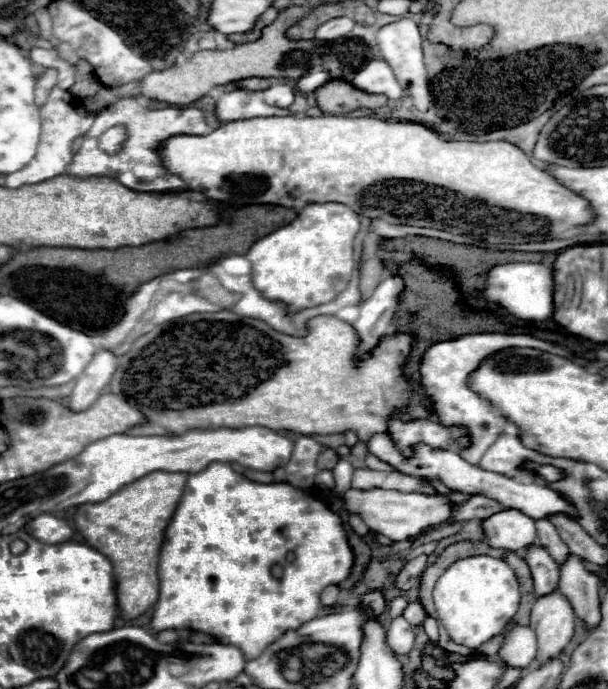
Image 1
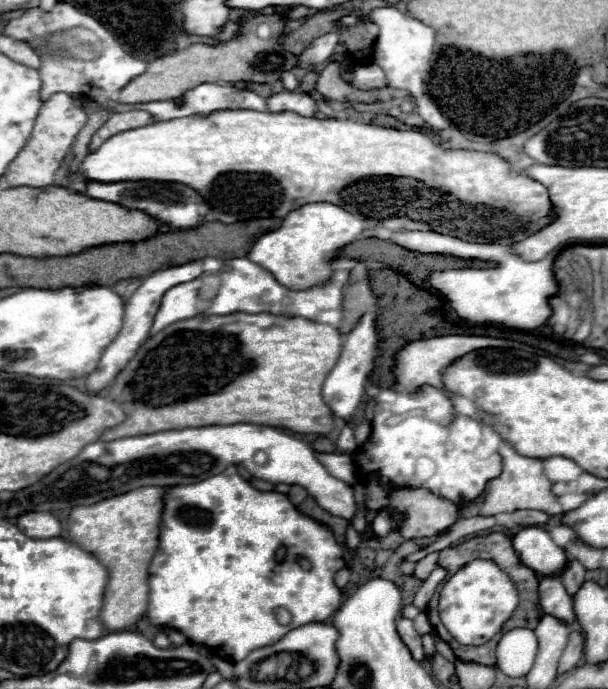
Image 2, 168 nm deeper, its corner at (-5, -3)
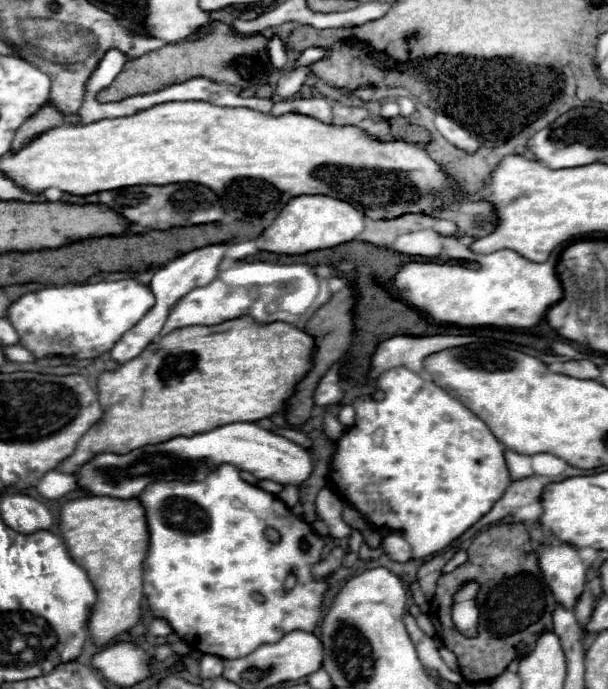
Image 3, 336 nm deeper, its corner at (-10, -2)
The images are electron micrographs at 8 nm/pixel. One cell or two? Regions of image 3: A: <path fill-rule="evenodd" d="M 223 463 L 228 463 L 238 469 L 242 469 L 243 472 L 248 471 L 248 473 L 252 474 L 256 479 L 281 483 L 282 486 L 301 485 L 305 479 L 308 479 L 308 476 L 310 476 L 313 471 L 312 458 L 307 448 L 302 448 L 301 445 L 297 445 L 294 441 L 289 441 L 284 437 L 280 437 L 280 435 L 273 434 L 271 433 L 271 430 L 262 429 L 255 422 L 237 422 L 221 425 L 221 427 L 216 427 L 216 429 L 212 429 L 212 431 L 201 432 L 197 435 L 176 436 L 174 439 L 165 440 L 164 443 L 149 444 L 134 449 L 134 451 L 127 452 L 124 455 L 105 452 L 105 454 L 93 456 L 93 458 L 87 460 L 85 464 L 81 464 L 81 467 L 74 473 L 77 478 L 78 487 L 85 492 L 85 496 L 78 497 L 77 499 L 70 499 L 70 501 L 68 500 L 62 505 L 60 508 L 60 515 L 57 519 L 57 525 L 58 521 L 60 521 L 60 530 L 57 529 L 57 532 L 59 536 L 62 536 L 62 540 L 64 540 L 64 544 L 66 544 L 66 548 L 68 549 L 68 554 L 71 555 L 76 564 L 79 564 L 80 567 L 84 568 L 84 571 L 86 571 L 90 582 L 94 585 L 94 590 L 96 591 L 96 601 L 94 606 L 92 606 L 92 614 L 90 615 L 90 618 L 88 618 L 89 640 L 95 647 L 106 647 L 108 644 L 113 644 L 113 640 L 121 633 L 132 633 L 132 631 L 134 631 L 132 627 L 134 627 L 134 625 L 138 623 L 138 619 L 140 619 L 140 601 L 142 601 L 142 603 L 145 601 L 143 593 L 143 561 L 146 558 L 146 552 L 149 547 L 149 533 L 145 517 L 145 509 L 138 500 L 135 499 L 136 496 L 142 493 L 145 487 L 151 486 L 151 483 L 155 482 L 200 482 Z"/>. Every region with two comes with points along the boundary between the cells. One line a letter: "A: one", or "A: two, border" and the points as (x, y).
A: two, border (85, 494), (89, 493), (94, 496), (104, 495), (123, 499), (134, 498)

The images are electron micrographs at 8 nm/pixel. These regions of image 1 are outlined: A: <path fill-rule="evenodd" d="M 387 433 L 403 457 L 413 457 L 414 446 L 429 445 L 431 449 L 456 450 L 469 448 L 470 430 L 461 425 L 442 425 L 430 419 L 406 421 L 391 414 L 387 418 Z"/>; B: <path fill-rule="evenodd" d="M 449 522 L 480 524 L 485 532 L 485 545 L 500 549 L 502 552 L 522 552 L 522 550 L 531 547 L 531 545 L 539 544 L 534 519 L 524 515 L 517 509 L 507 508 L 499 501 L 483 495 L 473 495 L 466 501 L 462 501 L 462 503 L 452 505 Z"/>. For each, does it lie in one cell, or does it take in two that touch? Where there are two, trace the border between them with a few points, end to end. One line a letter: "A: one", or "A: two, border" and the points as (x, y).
A: one
B: two, border (507, 509), (495, 512), (479, 523)

